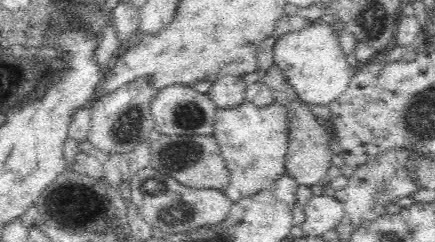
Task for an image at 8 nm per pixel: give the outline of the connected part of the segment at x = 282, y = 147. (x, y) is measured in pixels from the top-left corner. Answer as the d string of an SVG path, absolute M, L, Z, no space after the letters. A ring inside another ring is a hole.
M274 101L270 106L256 107L250 102L233 108L219 108L213 125L213 137L219 144L222 158L230 174L230 183L223 189L232 203L268 188L284 174L288 153L286 108Z

